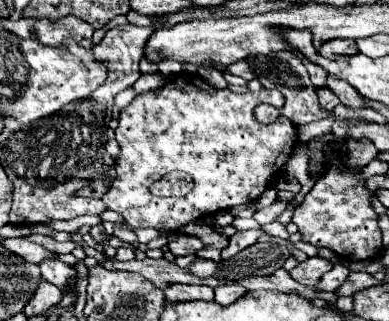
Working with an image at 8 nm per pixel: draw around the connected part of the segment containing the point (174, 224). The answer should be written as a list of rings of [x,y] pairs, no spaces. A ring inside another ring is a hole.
[[[180,73],[172,77],[166,85],[140,93],[120,109],[116,141],[120,143],[120,155],[116,157],[116,179],[110,191],[102,197],[108,209],[118,211],[130,227],[152,227],[152,229],[182,229],[186,223],[200,217],[232,209],[242,203],[256,201],[262,191],[272,185],[272,181],[282,173],[286,161],[290,159],[296,143],[296,129],[288,117],[280,115],[274,123],[258,123],[254,117],[254,107],[270,103],[274,107],[284,105],[284,95],[276,89],[260,89],[258,93],[236,95],[228,89],[216,89],[208,85],[196,73]],[[168,171],[186,171],[194,179],[194,189],[186,197],[154,197],[150,185],[162,179]]]

